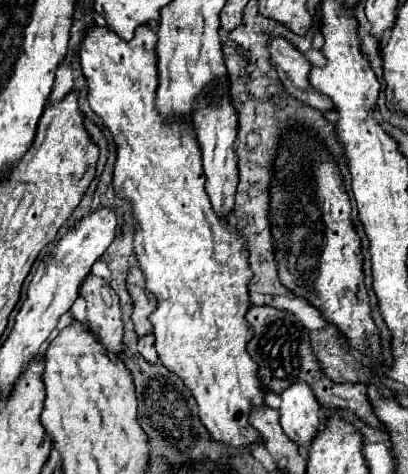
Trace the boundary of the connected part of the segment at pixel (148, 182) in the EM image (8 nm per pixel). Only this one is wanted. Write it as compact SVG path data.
M138 26L136 28L136 34L130 42L124 42L118 34L114 34L112 30L108 28L92 28L88 30L86 38L82 40L82 46L80 46L80 64L82 64L82 72L88 80L88 102L92 106L92 110L104 120L104 124L108 126L108 130L112 132L114 136L114 142L116 142L116 148L118 148L118 158L116 158L116 166L114 166L114 190L116 194L120 194L120 198L128 198L134 206L134 218L136 218L136 238L134 238L134 250L136 250L136 256L138 256L138 266L140 270L144 272L146 276L146 288L156 294L158 298L158 308L156 312L152 314L150 322L154 324L154 336L156 336L156 350L158 350L158 356L160 356L160 362L172 372L176 374L186 386L188 390L192 392L196 404L198 404L198 414L200 414L200 420L202 424L206 426L206 430L210 432L212 440L218 440L222 444L230 444L234 448L240 448L240 450L246 450L250 448L252 444L258 444L262 442L262 436L258 430L254 430L248 422L248 416L254 408L262 406L264 404L264 386L258 378L258 364L252 360L252 356L248 354L248 342L252 340L254 332L252 332L252 326L248 324L248 320L244 318L248 308L250 308L250 298L248 298L248 284L250 280L254 278L252 270L250 270L250 264L248 264L248 246L246 246L246 240L240 236L240 232L236 230L236 226L230 228L228 224L228 218L226 216L218 216L214 210L212 210L212 204L210 204L210 198L208 194L204 192L204 172L202 172L202 154L200 154L200 146L195 138L194 133L191 130L190 121L174 120L172 122L164 120L160 116L160 112L156 110L156 88L158 88L158 66L156 66L156 32L150 28L150 26Z

